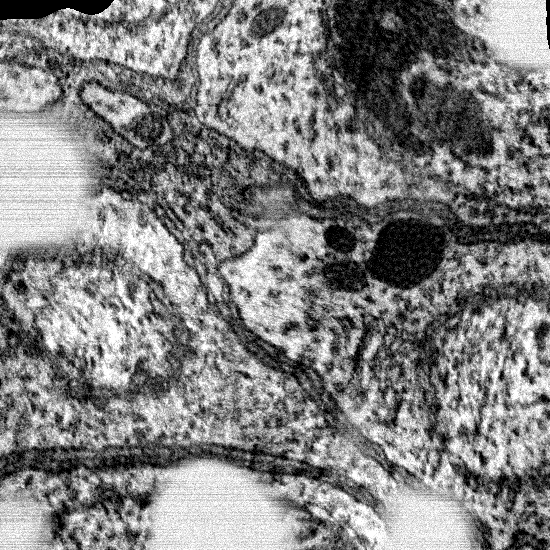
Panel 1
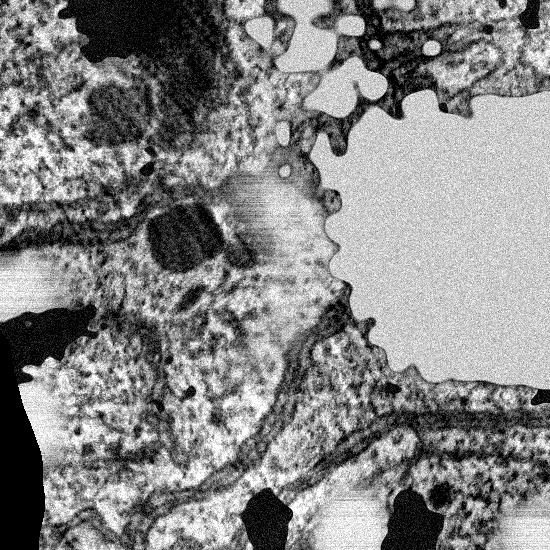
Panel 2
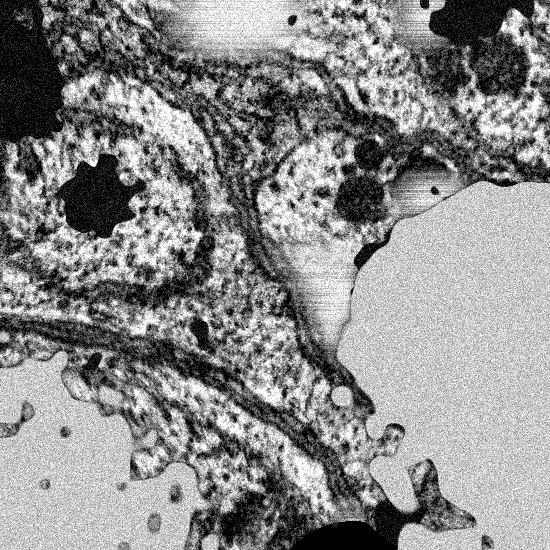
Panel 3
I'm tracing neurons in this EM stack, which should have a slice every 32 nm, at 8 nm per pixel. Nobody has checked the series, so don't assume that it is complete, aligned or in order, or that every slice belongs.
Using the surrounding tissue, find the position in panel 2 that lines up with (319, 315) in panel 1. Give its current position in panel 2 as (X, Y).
(281, 282)

